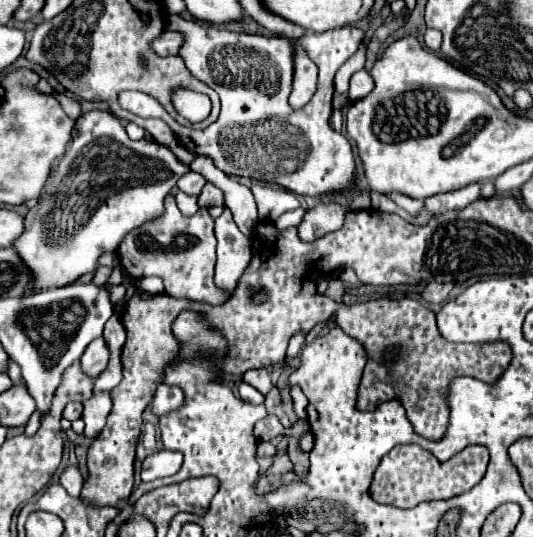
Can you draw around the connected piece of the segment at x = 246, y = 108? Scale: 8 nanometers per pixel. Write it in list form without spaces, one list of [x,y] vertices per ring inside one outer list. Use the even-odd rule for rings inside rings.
[[[168,16],[166,20],[166,30],[180,30],[182,36],[184,36],[184,44],[180,46],[180,56],[182,60],[186,62],[186,68],[198,78],[202,80],[204,84],[208,84],[210,88],[214,88],[218,94],[220,94],[220,102],[222,102],[222,110],[220,110],[220,116],[214,124],[208,126],[208,130],[182,130],[182,128],[174,128],[174,132],[178,130],[176,138],[178,142],[190,150],[192,154],[202,154],[202,156],[210,156],[216,164],[216,168],[224,170],[226,174],[236,174],[236,176],[246,176],[246,178],[254,178],[254,180],[262,180],[262,182],[270,182],[270,184],[278,184],[282,188],[288,188],[290,192],[294,194],[302,194],[302,196],[312,196],[312,198],[320,198],[320,196],[326,196],[326,194],[350,194],[352,196],[352,202],[350,202],[350,208],[352,210],[358,210],[358,208],[370,208],[370,186],[360,186],[358,178],[356,178],[356,162],[354,162],[354,152],[352,152],[352,146],[350,142],[332,130],[330,126],[330,114],[332,114],[332,94],[334,94],[334,74],[336,70],[358,50],[358,44],[364,40],[364,30],[352,26],[352,24],[346,24],[346,26],[340,26],[336,30],[328,30],[328,32],[322,32],[322,34],[306,34],[300,38],[300,44],[304,46],[304,50],[308,52],[310,60],[318,66],[318,90],[316,90],[316,98],[312,98],[302,110],[292,110],[288,106],[288,92],[290,92],[290,86],[292,86],[292,44],[286,40],[286,38],[266,38],[262,34],[244,34],[244,32],[230,32],[230,30],[224,30],[224,28],[218,28],[214,24],[206,24],[206,22],[196,22],[196,20],[184,20],[180,16]]]

